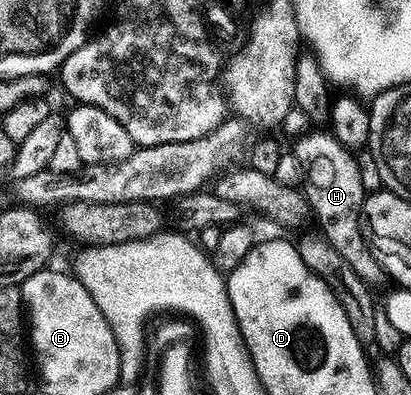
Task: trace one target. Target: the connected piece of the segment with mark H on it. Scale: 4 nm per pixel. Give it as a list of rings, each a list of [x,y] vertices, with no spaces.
[[[310,131],[304,134],[294,142],[293,152],[297,160],[303,164],[305,196],[311,205],[312,214],[316,218],[319,216],[318,232],[323,240],[349,263],[367,286],[376,287],[382,281],[386,282],[387,272],[381,267],[381,263],[377,263],[373,251],[369,251],[359,226],[359,212],[363,206],[365,190],[361,183],[361,171],[356,154],[344,147],[330,131]]]

